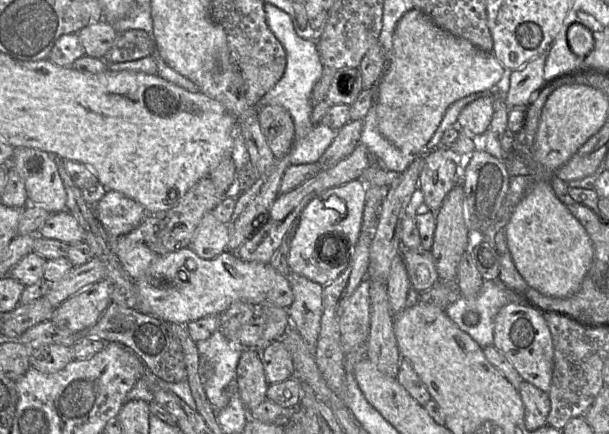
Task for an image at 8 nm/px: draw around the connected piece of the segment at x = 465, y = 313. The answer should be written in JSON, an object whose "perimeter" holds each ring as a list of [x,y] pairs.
{"perimeter":[[[484,280],[479,294],[474,298],[460,297],[452,304],[450,304],[444,311],[446,315],[456,324],[456,326],[468,334],[478,345],[483,349],[494,342],[494,319],[499,310],[506,304],[511,302],[508,295],[508,289],[505,286],[499,286],[496,281]]]}

